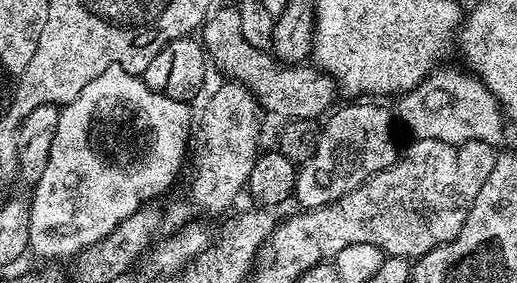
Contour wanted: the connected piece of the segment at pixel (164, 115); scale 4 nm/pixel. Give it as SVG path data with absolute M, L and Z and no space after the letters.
M110 67L101 73L89 85L81 89L81 93L72 103L64 106L61 111L61 122L57 125L56 137L53 138L52 148L49 149L49 157L45 164L45 171L41 179L37 181L29 195L30 207L28 213L28 245L30 254L40 255L43 259L59 259L62 255L73 257L78 251L84 251L89 245L101 241L115 228L125 217L129 217L133 212L138 211L140 207L150 204L154 195L159 195L175 177L175 170L179 167L179 162L184 162L185 156L189 151L189 136L193 131L193 115L191 119L192 108L184 100L170 99L144 83L142 78L137 75L131 75L119 67Z

